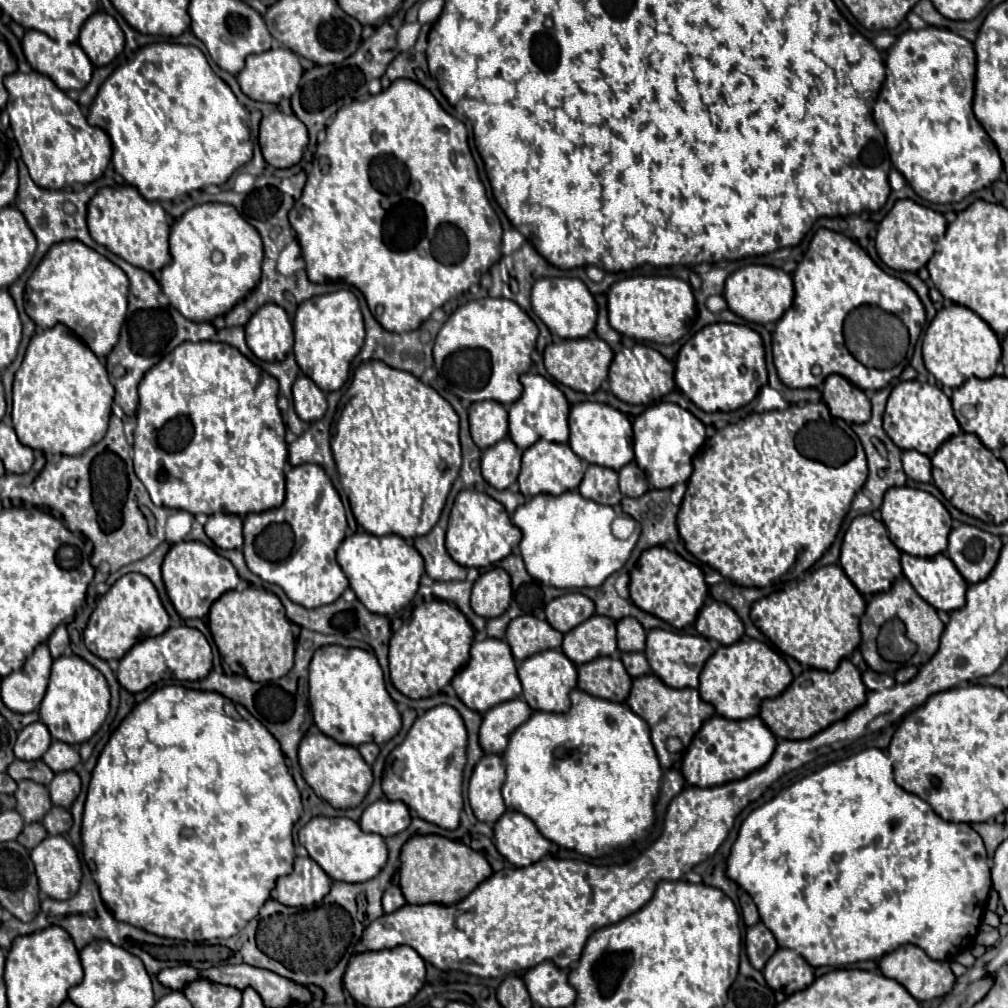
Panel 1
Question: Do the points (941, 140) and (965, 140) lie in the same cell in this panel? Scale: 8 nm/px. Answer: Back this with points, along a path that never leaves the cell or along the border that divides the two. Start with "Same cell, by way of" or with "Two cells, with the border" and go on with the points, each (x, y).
Same cell, by way of (953, 140)

